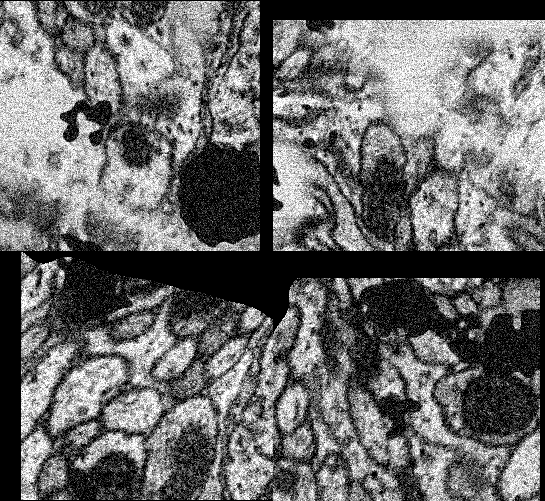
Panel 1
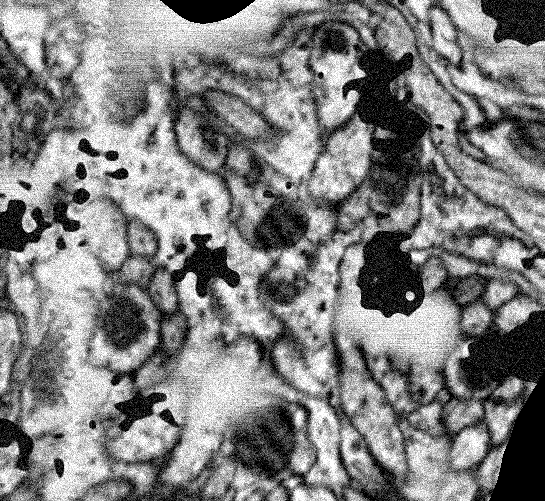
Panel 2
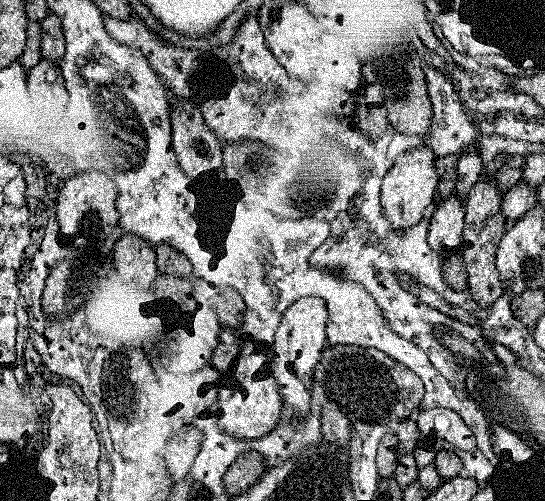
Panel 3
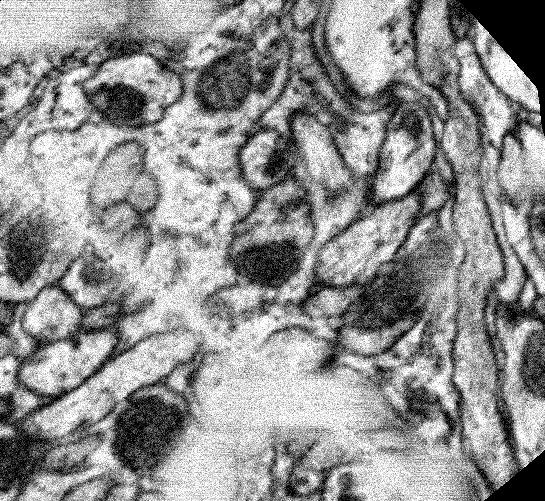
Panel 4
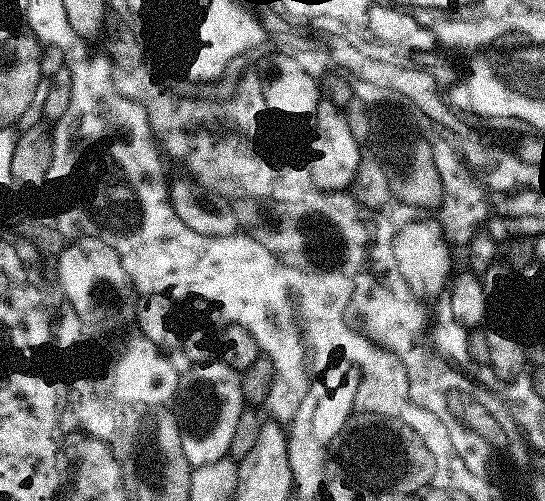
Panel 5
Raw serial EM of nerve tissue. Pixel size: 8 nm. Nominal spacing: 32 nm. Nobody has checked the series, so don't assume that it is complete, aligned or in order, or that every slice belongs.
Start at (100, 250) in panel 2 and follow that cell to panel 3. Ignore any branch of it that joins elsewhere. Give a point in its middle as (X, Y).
(135, 260)

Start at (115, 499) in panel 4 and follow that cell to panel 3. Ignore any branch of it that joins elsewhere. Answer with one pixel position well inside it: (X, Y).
(408, 433)

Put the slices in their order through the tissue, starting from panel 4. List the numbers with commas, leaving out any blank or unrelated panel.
4, 2, 1, 5, 3

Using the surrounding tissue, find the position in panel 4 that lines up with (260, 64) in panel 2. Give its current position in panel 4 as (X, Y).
(355, 110)

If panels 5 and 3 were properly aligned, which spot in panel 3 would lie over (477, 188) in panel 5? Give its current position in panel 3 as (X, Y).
(465, 116)

